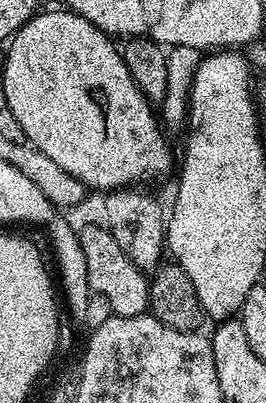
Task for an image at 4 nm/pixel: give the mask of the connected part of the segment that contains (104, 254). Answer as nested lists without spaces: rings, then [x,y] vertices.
[[[84,224],[79,229],[79,242],[82,254],[85,255],[86,272],[92,292],[110,302],[113,315],[122,317],[143,315],[149,309],[149,279],[143,269],[130,262],[107,227]]]

